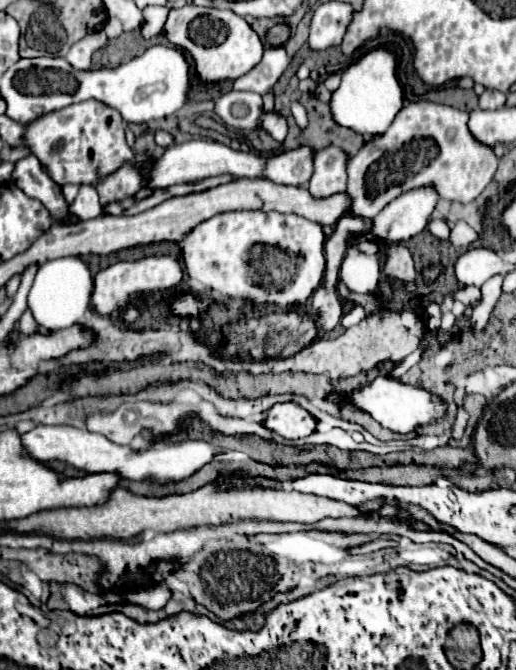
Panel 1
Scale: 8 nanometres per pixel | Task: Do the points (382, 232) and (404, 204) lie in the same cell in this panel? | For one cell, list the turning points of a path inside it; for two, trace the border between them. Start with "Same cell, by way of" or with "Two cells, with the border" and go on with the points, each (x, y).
Same cell, by way of (382, 228)

